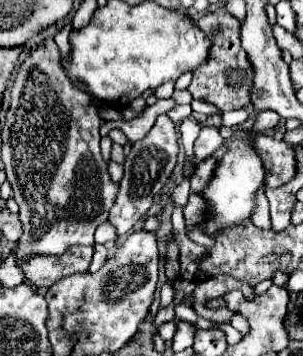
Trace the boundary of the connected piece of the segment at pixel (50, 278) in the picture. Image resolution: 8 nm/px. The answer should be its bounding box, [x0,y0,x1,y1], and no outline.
[18,247,94,287]

